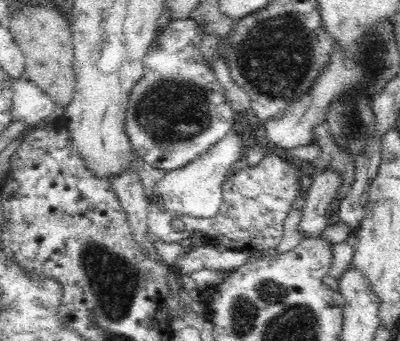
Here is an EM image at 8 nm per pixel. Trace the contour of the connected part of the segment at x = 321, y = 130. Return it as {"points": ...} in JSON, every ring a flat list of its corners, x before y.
{"points":[[325,121,313,128,312,139,312,143,321,148,321,155,310,162,311,167,315,169,313,175,327,169,327,167,338,171,342,179,342,187,337,190,335,198,342,200,347,191,351,189,351,183,354,181,355,159,347,152,347,148,339,148,335,144,328,133,328,123]]}

